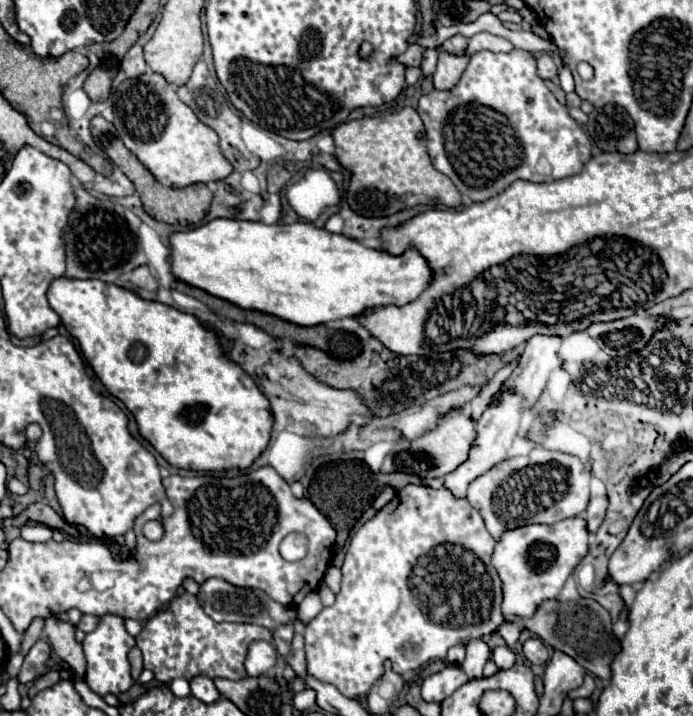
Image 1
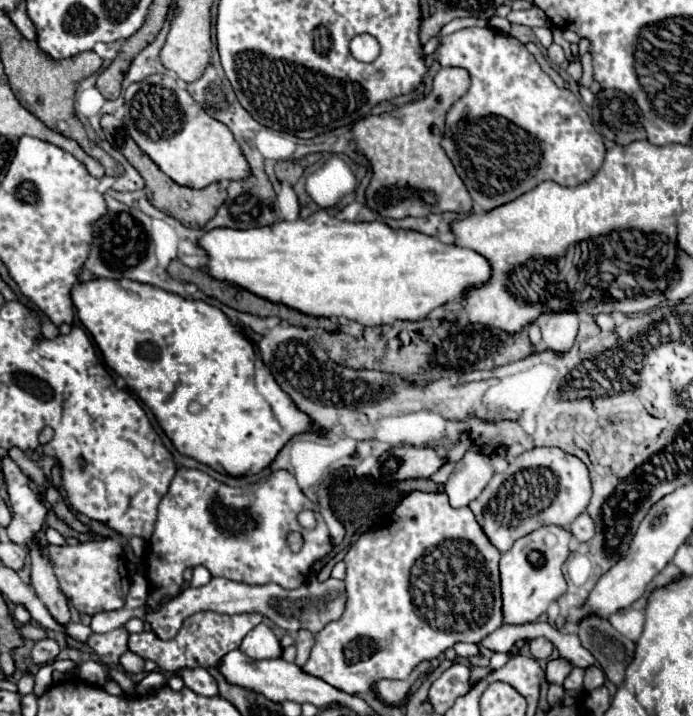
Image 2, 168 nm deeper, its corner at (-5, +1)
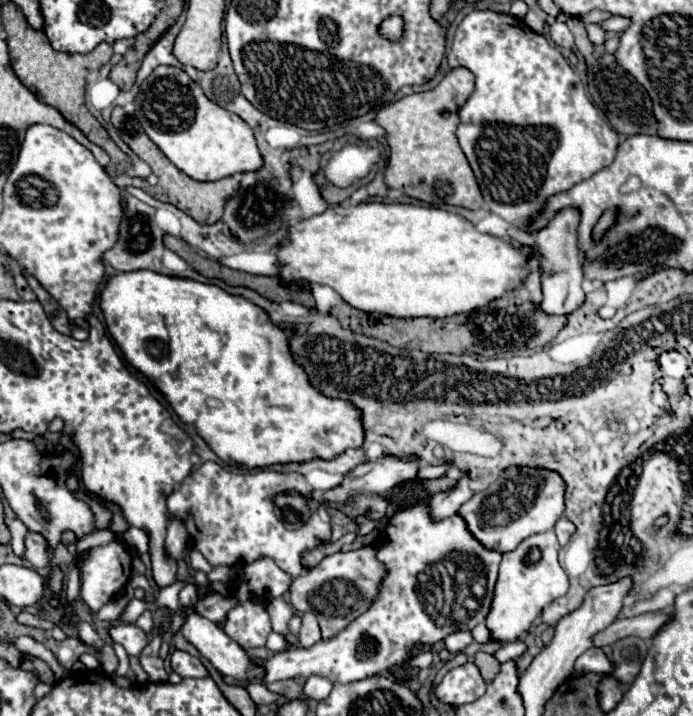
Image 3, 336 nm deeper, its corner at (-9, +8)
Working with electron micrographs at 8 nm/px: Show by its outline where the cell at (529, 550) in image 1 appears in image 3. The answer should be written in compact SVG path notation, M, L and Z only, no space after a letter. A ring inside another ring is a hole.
M552 530L530 536L516 550L502 554L500 574L494 588L490 612L486 616L486 628L490 630L490 642L512 642L530 630L534 618L546 604L568 592L568 576L558 564L558 540Z

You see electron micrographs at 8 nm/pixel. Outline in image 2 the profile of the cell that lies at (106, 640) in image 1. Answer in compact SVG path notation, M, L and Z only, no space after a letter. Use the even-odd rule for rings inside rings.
M118 627L104 635L92 633L86 645L100 657L104 667L118 665L120 657L128 651L128 631L124 631L124 627Z

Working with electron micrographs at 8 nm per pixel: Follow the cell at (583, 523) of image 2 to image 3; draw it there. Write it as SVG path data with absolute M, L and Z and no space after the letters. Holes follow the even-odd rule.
M560 518L556 524L554 524L554 534L558 536L558 544L560 546L564 546L568 540L570 540L570 536L574 534L574 524L572 522L568 522L566 518Z

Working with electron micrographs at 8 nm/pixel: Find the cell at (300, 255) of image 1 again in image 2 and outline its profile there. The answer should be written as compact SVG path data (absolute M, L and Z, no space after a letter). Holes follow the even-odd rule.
M324 209L308 219L280 221L266 227L228 229L216 227L198 239L206 251L206 273L218 281L242 287L262 299L286 305L312 317L346 317L362 325L384 325L396 319L420 321L432 309L460 303L468 287L488 281L488 261L472 249L440 243L416 231L394 231L384 223L346 223L330 217Z

